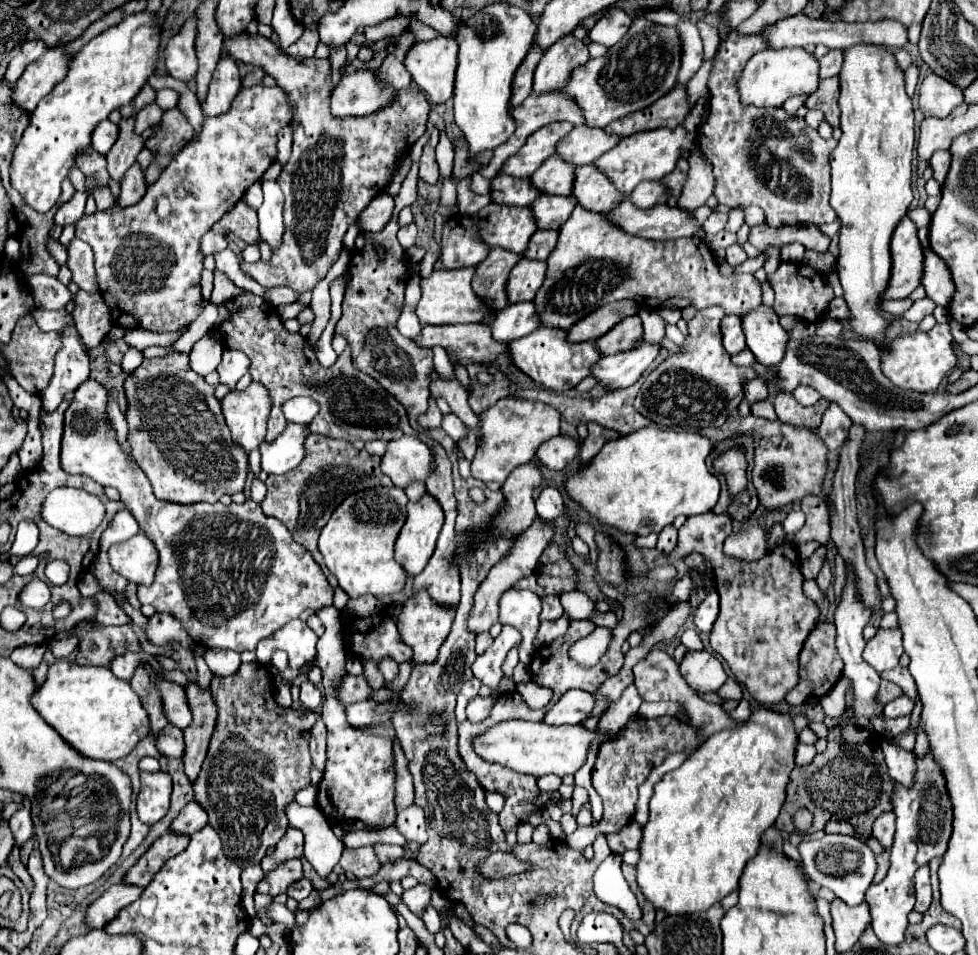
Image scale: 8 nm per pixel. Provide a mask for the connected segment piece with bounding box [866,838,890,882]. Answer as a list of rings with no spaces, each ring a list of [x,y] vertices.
[[[870,838],[866,844],[874,852],[874,856],[876,856],[876,876],[874,876],[874,882],[882,882],[882,878],[886,876],[888,866],[890,866],[890,862],[888,862],[888,850],[884,850],[880,846],[880,842],[876,842],[874,838]]]

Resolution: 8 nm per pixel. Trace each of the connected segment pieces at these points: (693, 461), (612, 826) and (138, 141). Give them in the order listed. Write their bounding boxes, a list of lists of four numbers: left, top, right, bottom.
[[566,426,720,536],[566,716,702,852],[106,116,144,178]]

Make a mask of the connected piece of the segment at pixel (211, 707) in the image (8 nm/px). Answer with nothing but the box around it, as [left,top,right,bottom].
[184,682,216,782]

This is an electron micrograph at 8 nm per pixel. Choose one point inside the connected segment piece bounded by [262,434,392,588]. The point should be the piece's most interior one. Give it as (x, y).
(303, 499)

